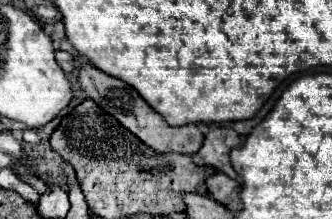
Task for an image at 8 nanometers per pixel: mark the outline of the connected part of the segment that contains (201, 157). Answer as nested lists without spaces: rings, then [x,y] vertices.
[[[214,127],[204,135],[204,143],[198,149],[198,153],[192,155],[192,161],[196,165],[210,165],[216,171],[226,173],[232,179],[238,179],[238,173],[232,169],[228,151],[230,147],[236,147],[240,143],[240,137],[234,129],[228,127]]]

